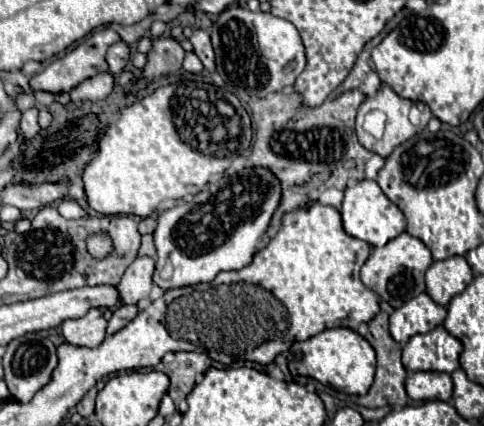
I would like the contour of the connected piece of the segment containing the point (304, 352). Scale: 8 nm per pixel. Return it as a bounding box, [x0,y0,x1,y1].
[288,327,376,395]

